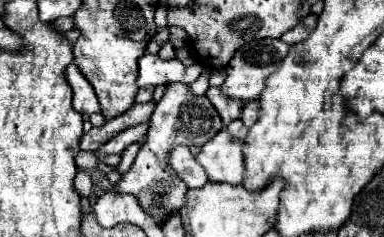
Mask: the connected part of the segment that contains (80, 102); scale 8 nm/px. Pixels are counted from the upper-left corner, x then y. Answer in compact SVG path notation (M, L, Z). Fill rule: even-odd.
M75 64L67 66L67 82L73 88L73 108L79 114L93 114L101 110L93 86L85 80L85 76L79 72Z

